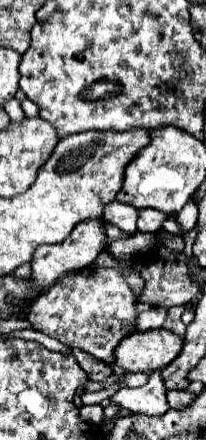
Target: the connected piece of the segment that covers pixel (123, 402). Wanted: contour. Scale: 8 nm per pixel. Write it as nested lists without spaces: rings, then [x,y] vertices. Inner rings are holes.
[[[155,370],[145,386],[139,388],[121,388],[113,398],[115,404],[121,408],[127,408],[135,414],[147,414],[147,416],[161,416],[169,410],[167,404],[167,390],[163,388],[161,370]]]

